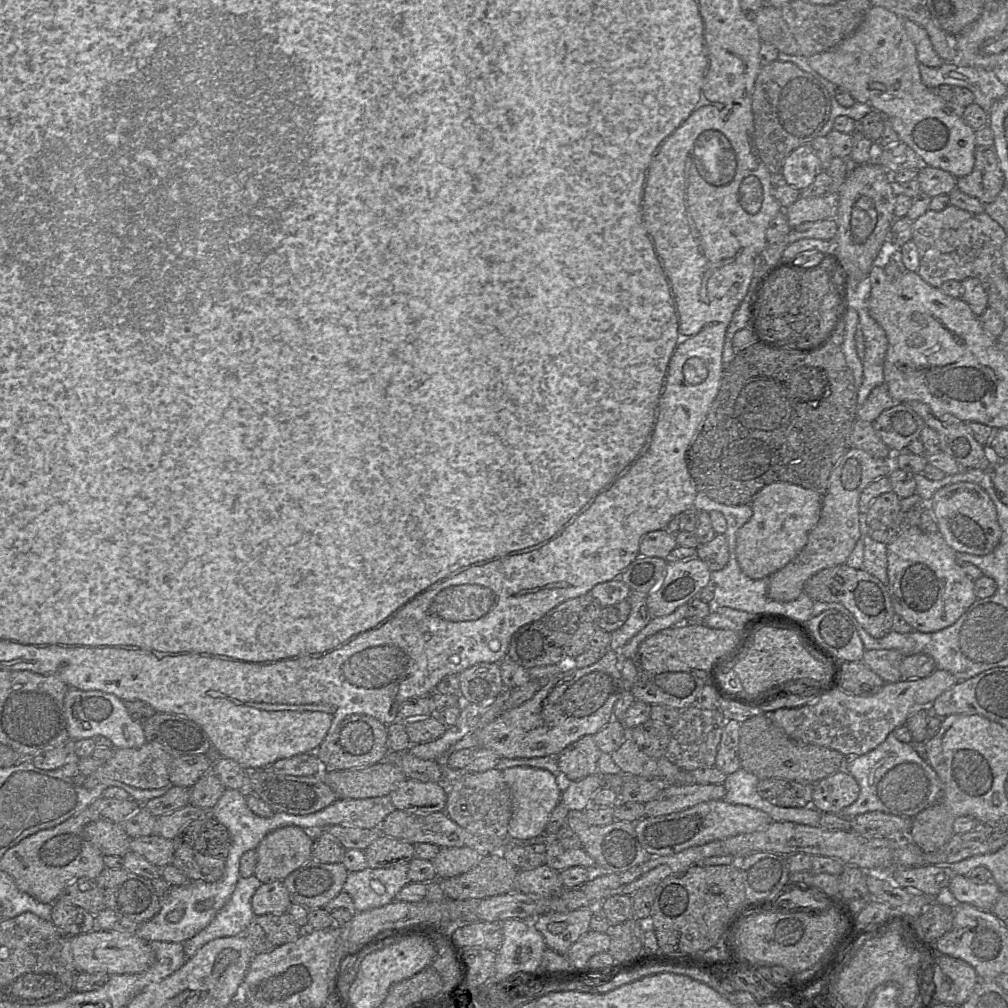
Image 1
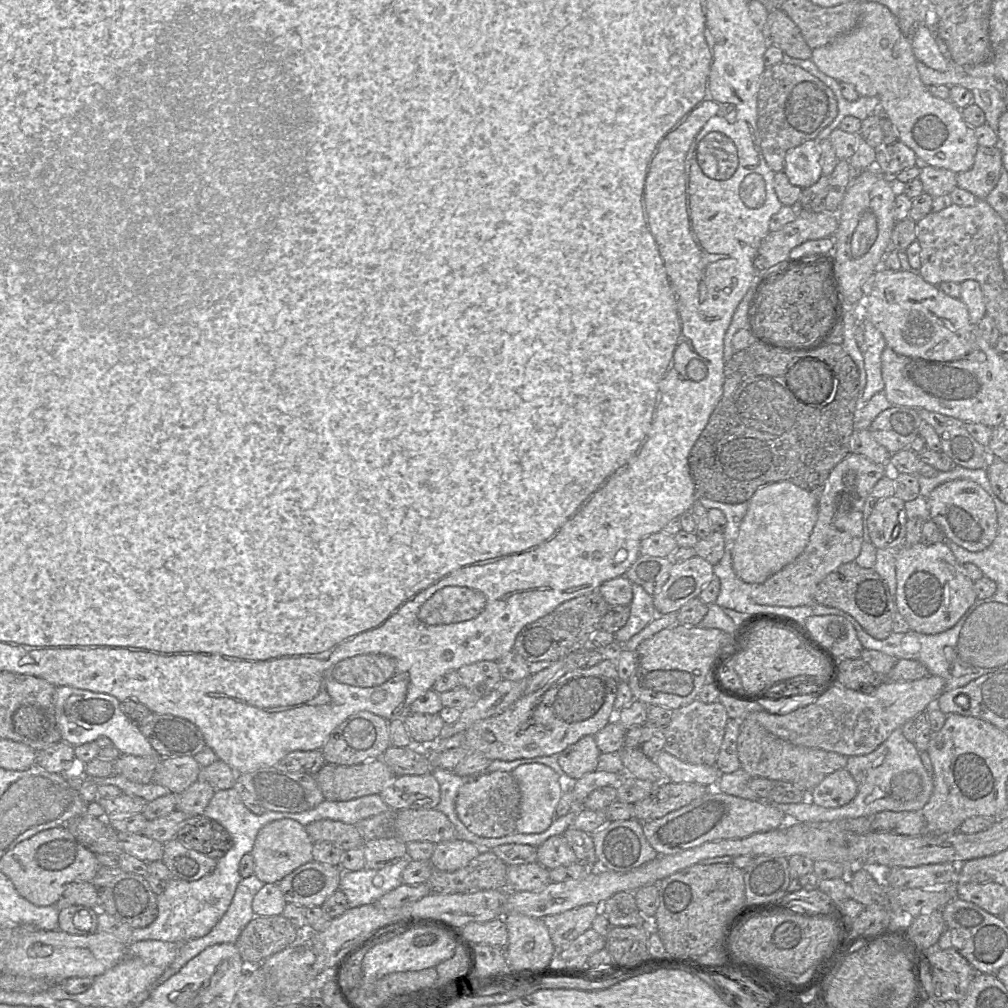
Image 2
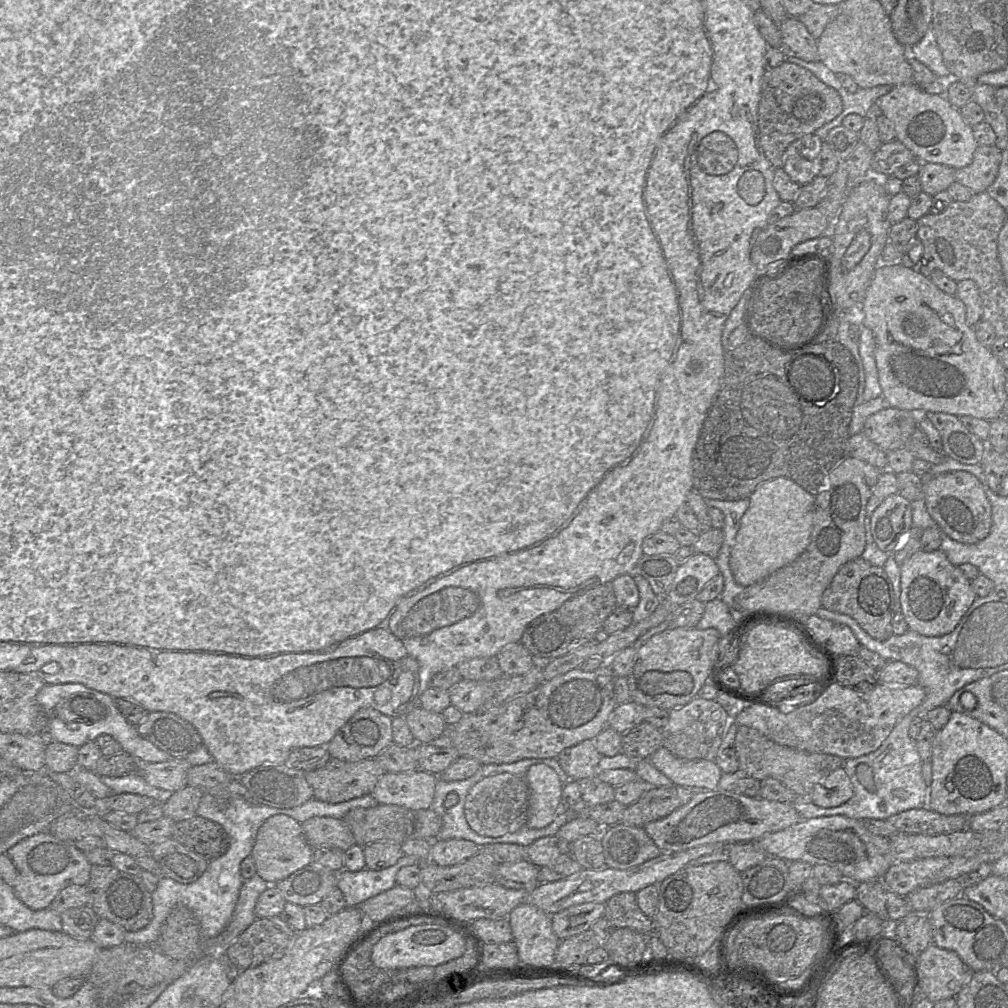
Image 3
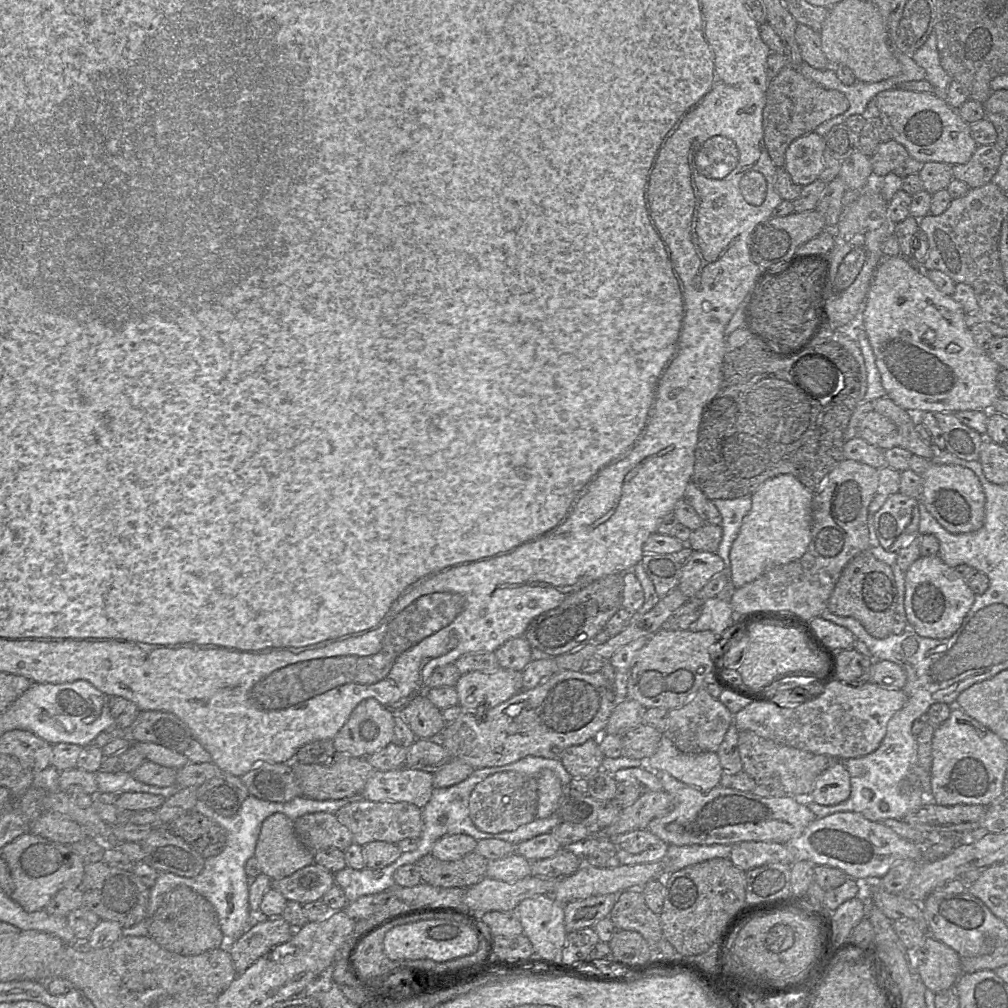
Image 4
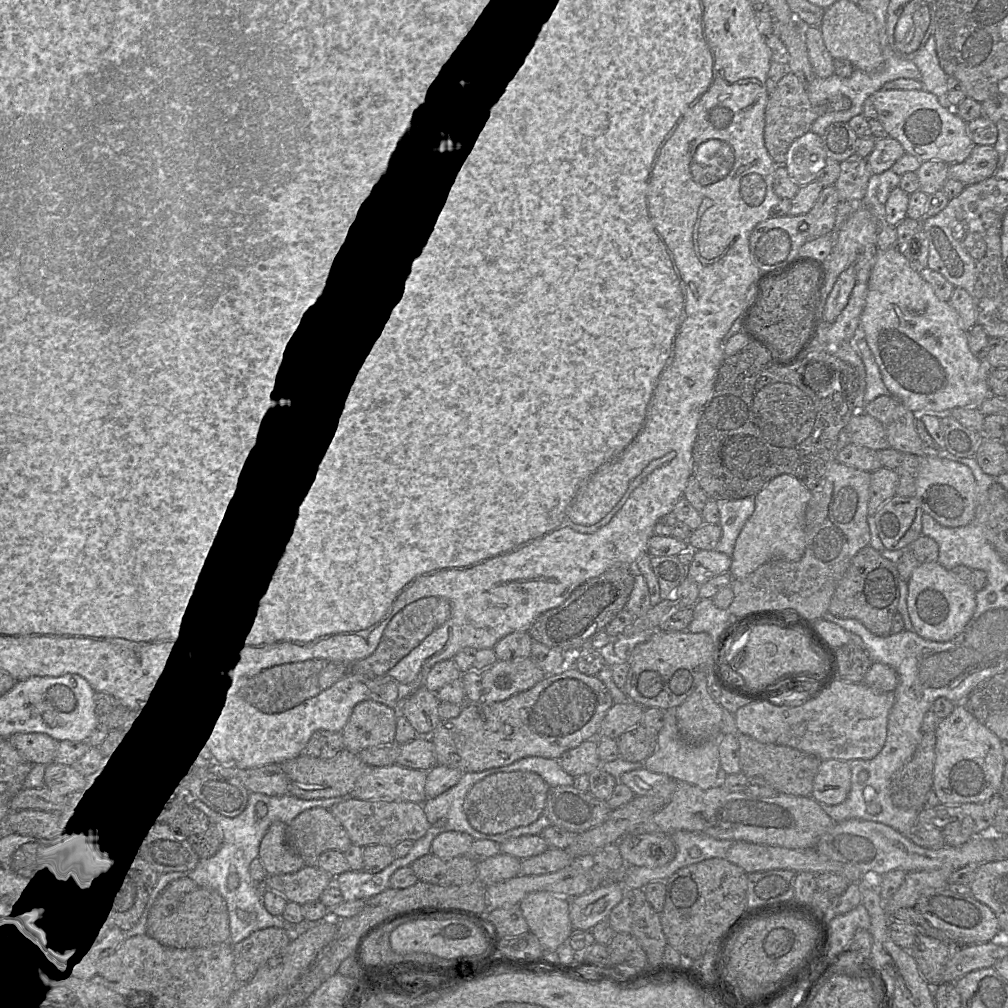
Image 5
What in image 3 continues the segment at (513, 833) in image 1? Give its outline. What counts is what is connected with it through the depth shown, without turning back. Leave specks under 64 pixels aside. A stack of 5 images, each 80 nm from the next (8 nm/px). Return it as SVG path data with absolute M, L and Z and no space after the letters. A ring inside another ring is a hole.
M546 764L530 766L524 777L530 789L526 826L543 828L559 811L564 784L556 771Z

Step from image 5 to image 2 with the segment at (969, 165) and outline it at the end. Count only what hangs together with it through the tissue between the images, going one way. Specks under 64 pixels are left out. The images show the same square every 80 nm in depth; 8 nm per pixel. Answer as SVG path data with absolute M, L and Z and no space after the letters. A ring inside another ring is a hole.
M977 146L972 167L956 174L957 186L978 199L986 199L996 186L1002 171L1002 153L998 146Z

